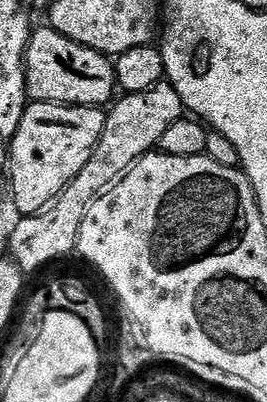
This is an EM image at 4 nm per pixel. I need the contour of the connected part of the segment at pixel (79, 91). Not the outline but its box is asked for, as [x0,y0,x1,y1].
[25,29,117,108]

